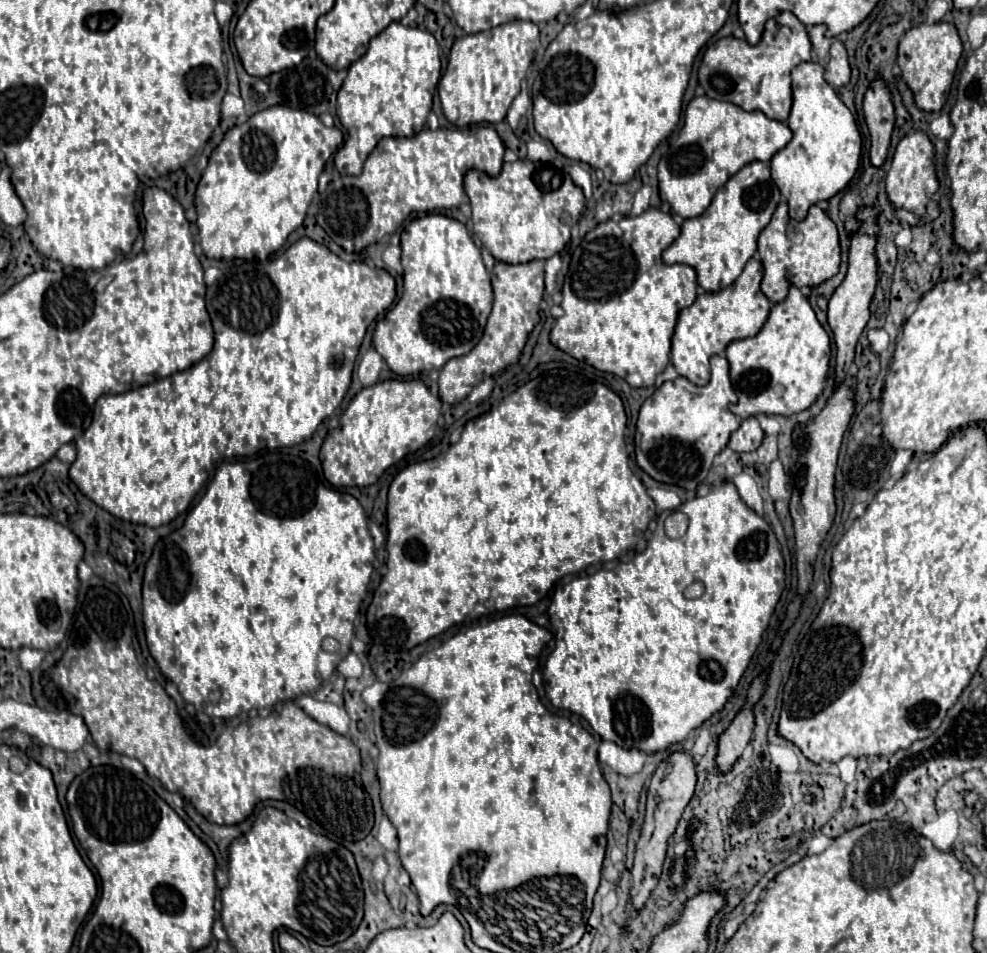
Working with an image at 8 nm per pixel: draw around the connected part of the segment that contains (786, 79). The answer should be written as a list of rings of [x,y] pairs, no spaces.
[[[782,11],[766,21],[762,39],[758,45],[750,45],[744,39],[724,37],[712,43],[704,55],[698,69],[700,87],[708,97],[718,101],[730,101],[746,111],[762,111],[766,117],[776,121],[786,121],[792,107],[790,91],[790,71],[802,63],[810,61],[810,39],[806,27],[790,11]]]

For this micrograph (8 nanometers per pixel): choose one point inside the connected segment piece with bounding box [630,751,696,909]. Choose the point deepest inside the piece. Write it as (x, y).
(672, 786)

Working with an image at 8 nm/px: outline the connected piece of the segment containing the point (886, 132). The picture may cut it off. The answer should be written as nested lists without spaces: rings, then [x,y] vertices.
[[[876,79],[864,97],[864,117],[870,129],[870,163],[880,167],[886,161],[886,153],[890,147],[890,135],[894,129],[894,105],[890,101],[890,93],[886,85]]]

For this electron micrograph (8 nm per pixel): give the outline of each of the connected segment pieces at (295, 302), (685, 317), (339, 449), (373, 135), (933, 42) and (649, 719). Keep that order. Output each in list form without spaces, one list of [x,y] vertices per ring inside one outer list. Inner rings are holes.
[[[308,237],[298,239],[280,257],[274,257],[266,263],[260,263],[260,267],[252,267],[250,263],[240,263],[240,259],[220,261],[218,267],[222,271],[222,277],[216,279],[216,283],[208,285],[208,291],[206,291],[206,309],[210,313],[214,335],[216,335],[210,355],[206,359],[194,363],[192,367],[178,371],[166,379],[142,385],[138,389],[126,391],[120,395],[98,397],[98,401],[94,405],[92,425],[84,431],[84,435],[80,439],[76,439],[78,455],[76,455],[76,461],[70,465],[70,479],[78,485],[78,489],[88,499],[92,499],[96,505],[100,505],[102,509],[106,509],[108,513],[112,513],[124,521],[132,521],[132,523],[140,523],[140,525],[148,525],[148,527],[166,525],[176,515],[180,515],[188,509],[190,501],[194,499],[192,495],[196,495],[206,485],[220,461],[254,455],[254,453],[264,449],[264,443],[268,449],[276,449],[276,447],[298,445],[298,443],[310,439],[312,433],[316,431],[316,427],[326,417],[330,417],[334,413],[334,409],[340,405],[340,401],[344,399],[348,385],[350,385],[350,379],[352,379],[354,361],[358,357],[358,349],[360,349],[360,343],[364,339],[366,327],[376,321],[378,316],[383,316],[388,311],[388,307],[392,306],[392,301],[396,297],[394,277],[388,271],[372,269],[366,263],[346,263],[340,257],[336,257],[328,247],[316,243]]]
[[[752,257],[746,263],[742,275],[732,285],[716,293],[700,293],[690,307],[684,307],[678,313],[678,323],[672,335],[672,351],[670,351],[670,363],[676,367],[678,375],[694,381],[696,385],[706,385],[706,381],[710,379],[708,359],[712,355],[724,353],[730,341],[754,337],[754,333],[762,329],[770,313],[770,301],[760,291],[760,281],[762,281],[762,263],[758,257]]]
[[[388,379],[364,387],[342,413],[340,425],[328,431],[324,439],[320,449],[324,477],[334,487],[346,487],[348,483],[366,487],[376,483],[390,465],[418,451],[434,437],[440,407],[442,401],[420,379]]]
[[[394,21],[370,41],[368,51],[348,67],[348,75],[338,89],[338,117],[348,131],[348,139],[334,157],[342,175],[362,173],[366,157],[382,137],[410,137],[426,125],[438,71],[440,47],[428,31]]]
[[[942,21],[932,25],[922,23],[904,33],[904,37],[898,43],[896,63],[902,71],[902,79],[914,93],[914,103],[918,109],[930,113],[930,111],[940,111],[944,107],[960,55],[962,55],[962,43],[952,23],[942,23]]]
[[[722,481],[720,485],[712,485],[706,495],[702,495],[702,497],[698,495],[690,501],[684,501],[680,505],[680,511],[684,511],[690,519],[688,531],[684,537],[680,537],[680,539],[666,537],[662,521],[660,521],[656,531],[652,533],[652,539],[648,541],[646,549],[642,553],[638,553],[636,559],[632,559],[626,565],[620,563],[614,569],[600,569],[594,575],[574,577],[568,583],[556,585],[552,603],[548,607],[548,619],[550,619],[550,625],[554,631],[554,641],[556,641],[556,647],[548,655],[543,669],[543,684],[548,700],[556,708],[582,715],[602,739],[614,741],[616,745],[620,745],[624,749],[634,747],[634,749],[642,749],[648,753],[662,751],[672,743],[684,741],[692,729],[696,729],[710,715],[720,711],[724,707],[724,703],[728,701],[728,697],[732,695],[732,691],[736,689],[740,677],[744,675],[756,647],[760,645],[762,633],[766,631],[768,621],[770,621],[774,607],[780,599],[780,593],[784,589],[784,559],[780,553],[780,545],[776,541],[776,535],[774,535],[772,527],[764,521],[764,517],[756,515],[740,499],[732,481]],[[694,581],[702,581],[706,585],[706,591],[698,599],[686,599],[684,589]]]

